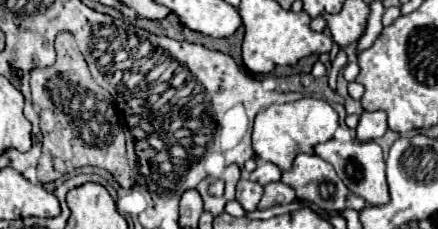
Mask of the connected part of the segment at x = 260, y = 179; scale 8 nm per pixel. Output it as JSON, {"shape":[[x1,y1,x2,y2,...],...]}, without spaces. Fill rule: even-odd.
{"shape":[[260,162,258,168,250,174,250,180,266,186,270,182,280,182,280,172,282,170,276,168,276,164,272,164,272,162]]}

